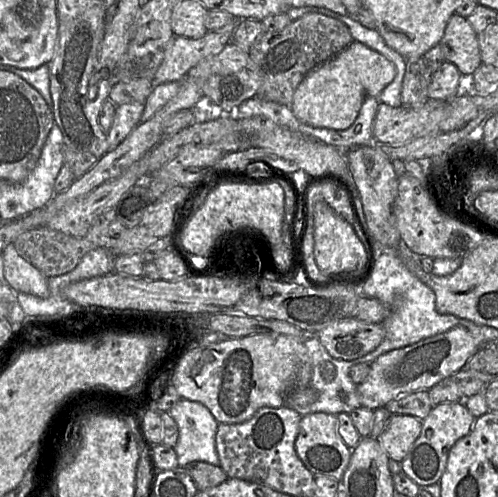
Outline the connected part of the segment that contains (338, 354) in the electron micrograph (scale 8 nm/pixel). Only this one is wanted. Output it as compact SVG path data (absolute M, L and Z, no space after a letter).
M343 318L315 333L333 358L354 360L375 350L385 337L381 323Z

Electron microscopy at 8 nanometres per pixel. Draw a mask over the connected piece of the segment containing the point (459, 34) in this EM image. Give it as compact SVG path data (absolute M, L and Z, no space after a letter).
M452 15L439 45L445 60L453 63L463 76L473 74L482 64L478 34L467 18Z

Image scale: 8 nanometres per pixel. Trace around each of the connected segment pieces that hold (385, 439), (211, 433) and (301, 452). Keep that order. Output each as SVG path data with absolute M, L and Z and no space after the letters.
M392 414L390 420L377 438L387 456L401 462L422 430L422 420L402 414Z
M180 399L169 411L178 426L178 439L174 446L178 466L186 467L194 461L219 465L215 446L219 423L203 404Z
M312 413L302 417L295 440L295 450L313 476L326 476L338 481L342 479L352 455L352 449L344 443L338 433L337 415L327 413Z

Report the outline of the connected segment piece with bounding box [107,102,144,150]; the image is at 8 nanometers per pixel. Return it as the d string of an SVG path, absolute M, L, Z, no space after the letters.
M132 102L117 105L114 120L107 132L110 150L123 142L141 121L144 103Z

